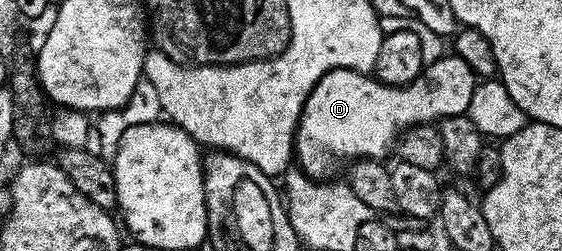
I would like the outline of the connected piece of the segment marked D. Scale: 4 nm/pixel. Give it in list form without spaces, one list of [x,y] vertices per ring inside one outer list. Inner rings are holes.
[[[442,55],[437,61],[428,62],[421,70],[421,76],[406,86],[384,85],[376,76],[361,73],[358,69],[333,69],[325,73],[302,107],[295,142],[295,157],[297,161],[301,160],[299,168],[309,177],[325,179],[340,161],[349,163],[354,159],[385,159],[401,134],[411,126],[440,123],[446,117],[468,114],[478,84],[479,74],[456,55]]]

